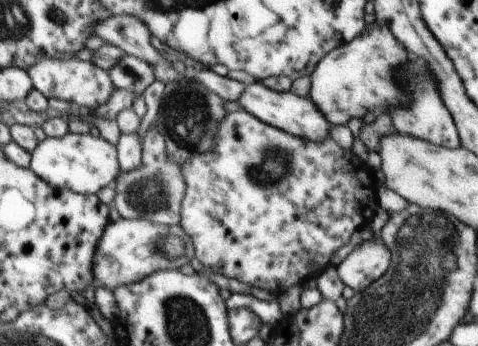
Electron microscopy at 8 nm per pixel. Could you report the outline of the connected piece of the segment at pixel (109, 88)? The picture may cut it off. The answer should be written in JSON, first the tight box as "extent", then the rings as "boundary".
{"extent":[28,58,118,110],"boundary":[[[48,58],[32,66],[28,71],[35,87],[48,99],[52,99],[52,97],[63,99],[80,108],[90,108],[91,110],[100,108],[111,100],[114,91],[118,88],[111,78],[111,73],[93,61],[82,61],[77,58],[71,60]]]}

